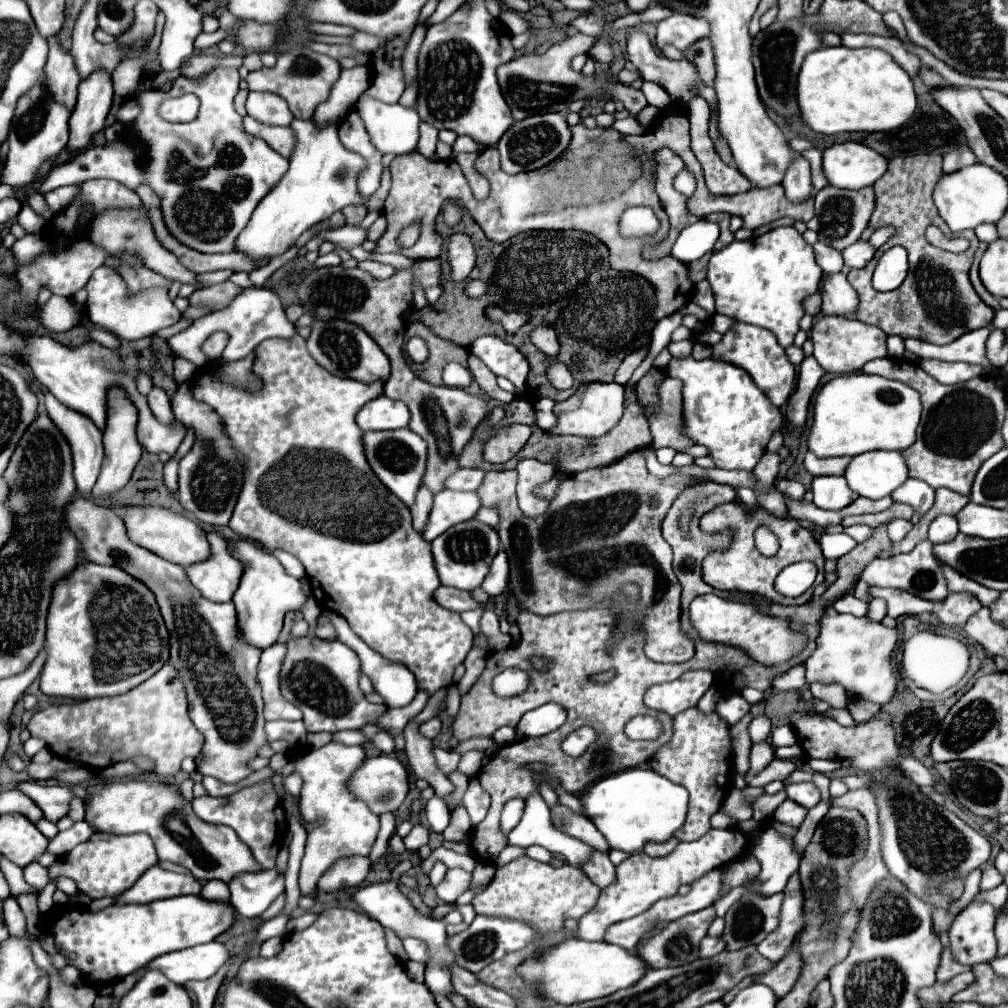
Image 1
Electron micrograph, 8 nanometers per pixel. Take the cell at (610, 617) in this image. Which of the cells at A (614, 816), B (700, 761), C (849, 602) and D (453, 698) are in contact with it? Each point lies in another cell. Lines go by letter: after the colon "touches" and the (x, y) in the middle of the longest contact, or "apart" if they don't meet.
A: touches (610, 775)
B: touches (665, 744)
C: touches (841, 596)
D: touches (459, 706)

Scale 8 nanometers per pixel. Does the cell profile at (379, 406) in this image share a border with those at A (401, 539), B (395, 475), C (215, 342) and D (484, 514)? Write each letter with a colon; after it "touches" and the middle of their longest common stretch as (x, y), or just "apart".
A: touches (360, 409)
B: touches (385, 430)
C: apart
D: apart

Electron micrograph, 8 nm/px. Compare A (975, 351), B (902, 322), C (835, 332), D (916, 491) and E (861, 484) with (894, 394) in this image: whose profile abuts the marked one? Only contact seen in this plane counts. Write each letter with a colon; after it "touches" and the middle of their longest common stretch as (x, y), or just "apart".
A: apart
B: apart
C: touches (849, 373)
D: apart
E: touches (878, 449)

